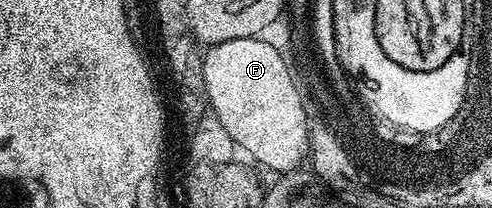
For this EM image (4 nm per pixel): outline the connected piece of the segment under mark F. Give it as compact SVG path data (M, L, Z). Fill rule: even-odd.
M260 37L228 40L224 44L216 44L205 51L204 57L202 58L202 72L203 84L205 86L205 101L208 103L209 109L213 114L218 117L218 122L224 124L224 129L228 131L228 136L232 136L235 147L241 153L243 150L244 153L251 154L260 165L267 166L270 170L276 170L275 172L297 171L303 165L301 162L305 163L307 161L310 152L310 132L307 126L308 110L306 106L305 108L302 107L302 100L304 104L304 94L302 98L300 92L302 90L299 84L294 81L289 74L289 68L285 66L283 51L272 47L270 44L266 44Z

